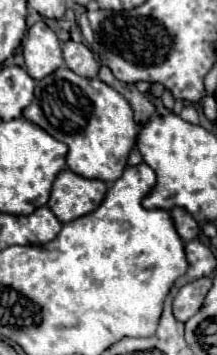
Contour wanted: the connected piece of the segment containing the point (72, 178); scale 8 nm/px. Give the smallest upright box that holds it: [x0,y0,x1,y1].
[47,169,107,223]

